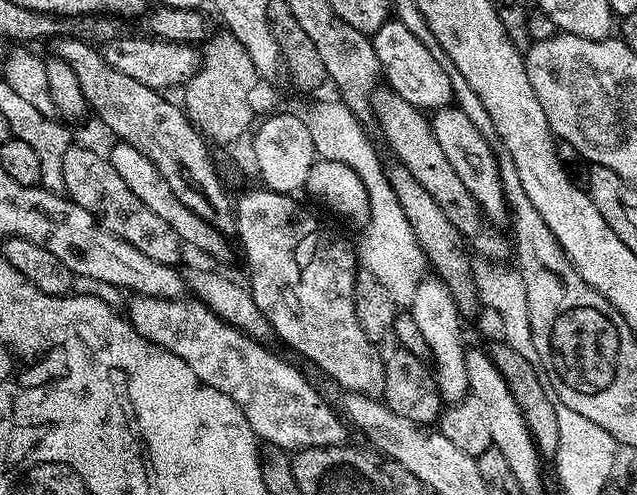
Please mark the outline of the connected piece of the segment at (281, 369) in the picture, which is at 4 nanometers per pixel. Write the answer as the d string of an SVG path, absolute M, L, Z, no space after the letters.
M132 295L125 315L149 342L169 350L169 354L177 354L203 384L229 394L260 441L298 450L328 448L348 439L349 430L340 415L335 414L326 398L297 369L274 356L246 332L227 324L206 305L191 298L166 300Z

